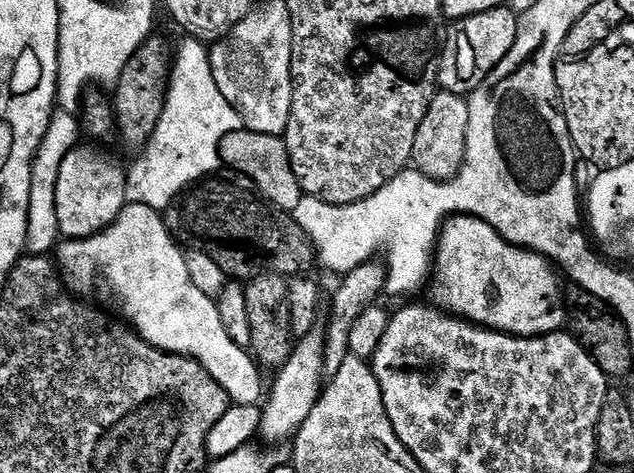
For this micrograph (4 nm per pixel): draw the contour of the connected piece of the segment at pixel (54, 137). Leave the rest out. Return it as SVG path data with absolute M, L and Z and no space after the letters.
M56 112L51 118L51 126L47 128L35 161L31 164L26 252L32 257L50 254L60 244L61 234L57 223L57 175L61 175L61 163L65 163L65 155L69 155L69 151L80 144L79 133L81 137L81 125L76 114Z

